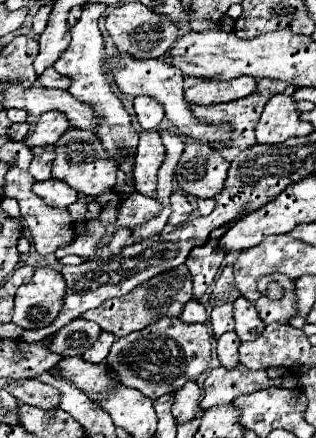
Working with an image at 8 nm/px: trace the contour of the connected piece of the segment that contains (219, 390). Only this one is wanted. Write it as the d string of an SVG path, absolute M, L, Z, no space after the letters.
M235 365L233 369L215 367L205 379L205 397L201 399L201 409L207 411L213 405L231 403L239 395L249 395L257 389L269 387L287 387L299 389L297 375L287 375L279 379L271 379L267 371L251 371L245 365Z

